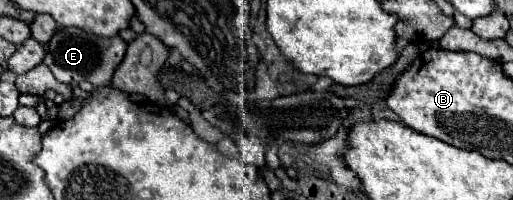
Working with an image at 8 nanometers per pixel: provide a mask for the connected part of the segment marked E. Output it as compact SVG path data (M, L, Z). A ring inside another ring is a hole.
M62 28L50 40L44 64L52 70L58 82L74 84L74 82L88 80L94 86L106 86L112 82L112 74L118 68L118 64L124 60L124 54L126 54L126 42L120 36L100 38L78 28Z

